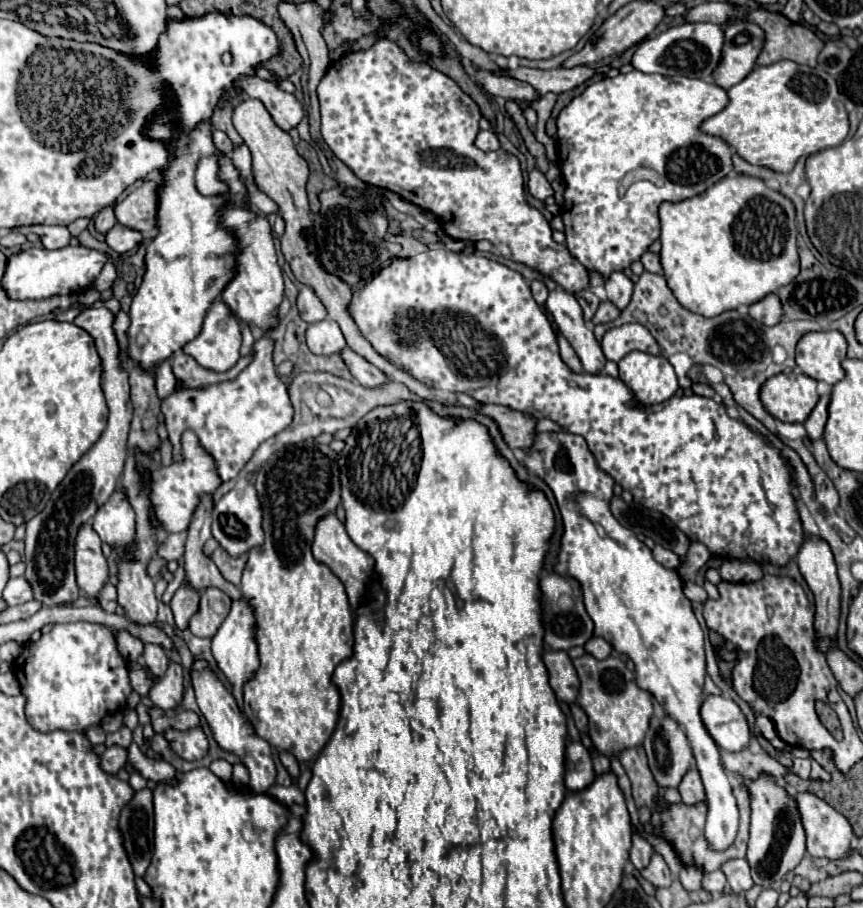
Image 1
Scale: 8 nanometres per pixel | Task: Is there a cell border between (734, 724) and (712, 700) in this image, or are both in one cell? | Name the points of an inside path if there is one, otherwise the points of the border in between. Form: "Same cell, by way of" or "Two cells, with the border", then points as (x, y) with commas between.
Same cell, by way of (735, 725), (741, 720)

